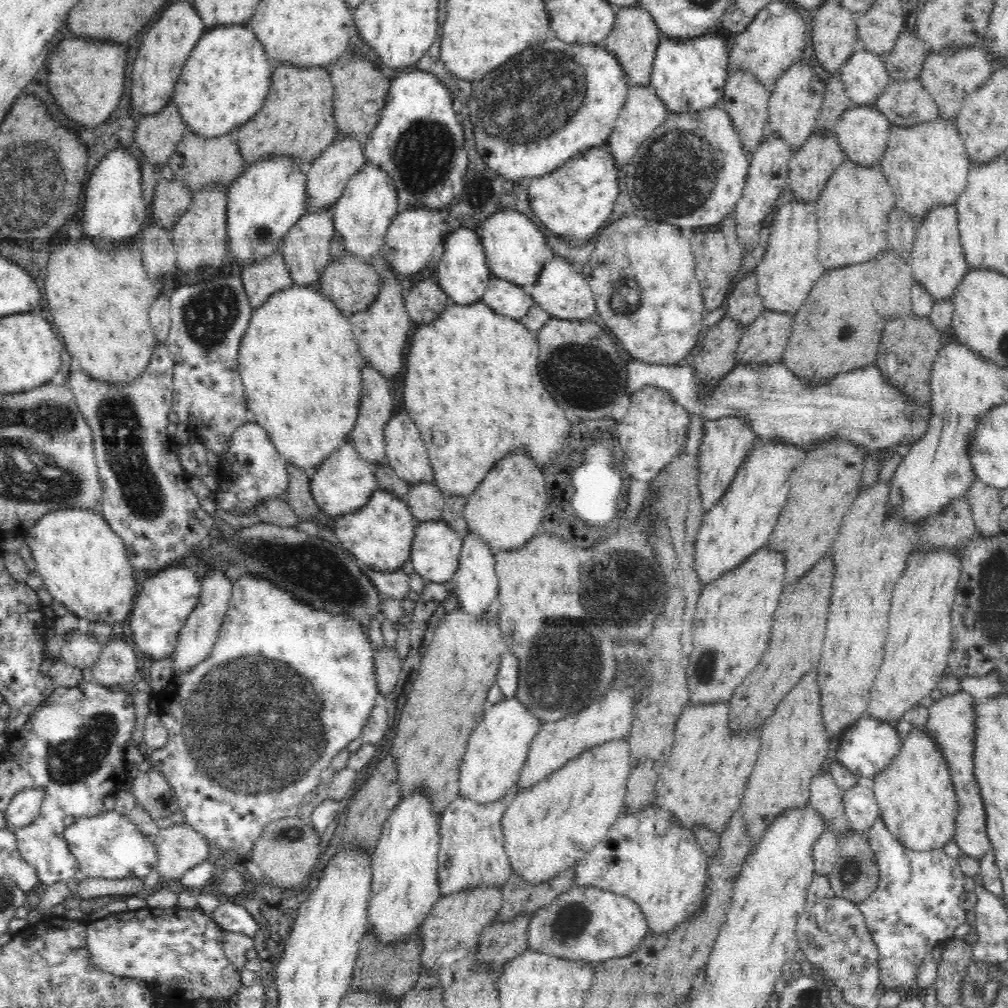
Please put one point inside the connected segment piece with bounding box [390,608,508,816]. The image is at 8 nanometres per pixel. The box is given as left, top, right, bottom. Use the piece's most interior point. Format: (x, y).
(442, 709)

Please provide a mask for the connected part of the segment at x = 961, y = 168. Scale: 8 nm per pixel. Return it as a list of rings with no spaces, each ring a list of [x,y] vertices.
[[[939,117],[935,121],[918,123],[909,127],[891,125],[889,139],[884,156],[878,166],[886,175],[895,198],[895,208],[906,211],[912,216],[914,224],[922,221],[931,208],[949,205],[957,201],[958,195],[964,190],[969,173],[968,153],[964,147],[964,139],[956,128],[955,119]]]

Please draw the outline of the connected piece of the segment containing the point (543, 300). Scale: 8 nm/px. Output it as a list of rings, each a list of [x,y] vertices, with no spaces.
[[[558,255],[548,260],[543,272],[538,275],[536,283],[524,287],[523,290],[552,318],[586,321],[591,320],[597,312],[593,292],[580,274],[579,267],[573,262],[566,262],[564,257]]]

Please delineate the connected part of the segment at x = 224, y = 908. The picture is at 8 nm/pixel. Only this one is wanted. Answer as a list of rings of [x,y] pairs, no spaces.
[[[224,900],[213,911],[212,918],[225,931],[254,937],[259,929],[256,919],[246,911],[238,900]]]

